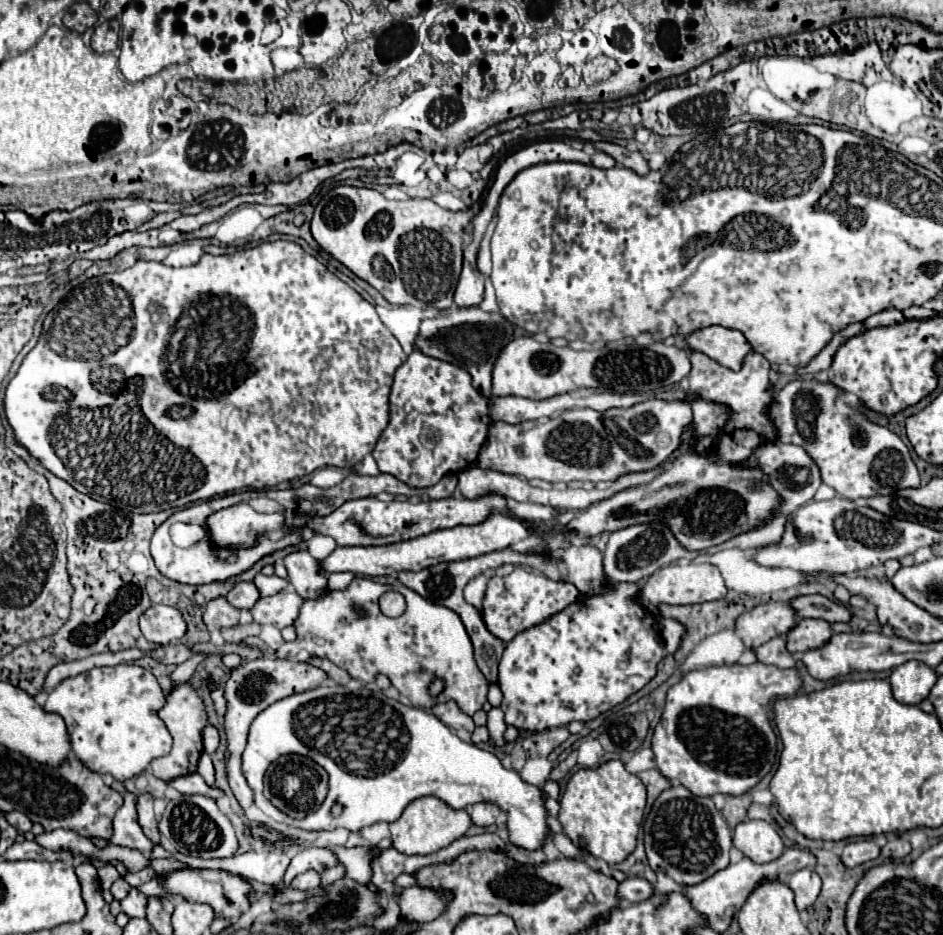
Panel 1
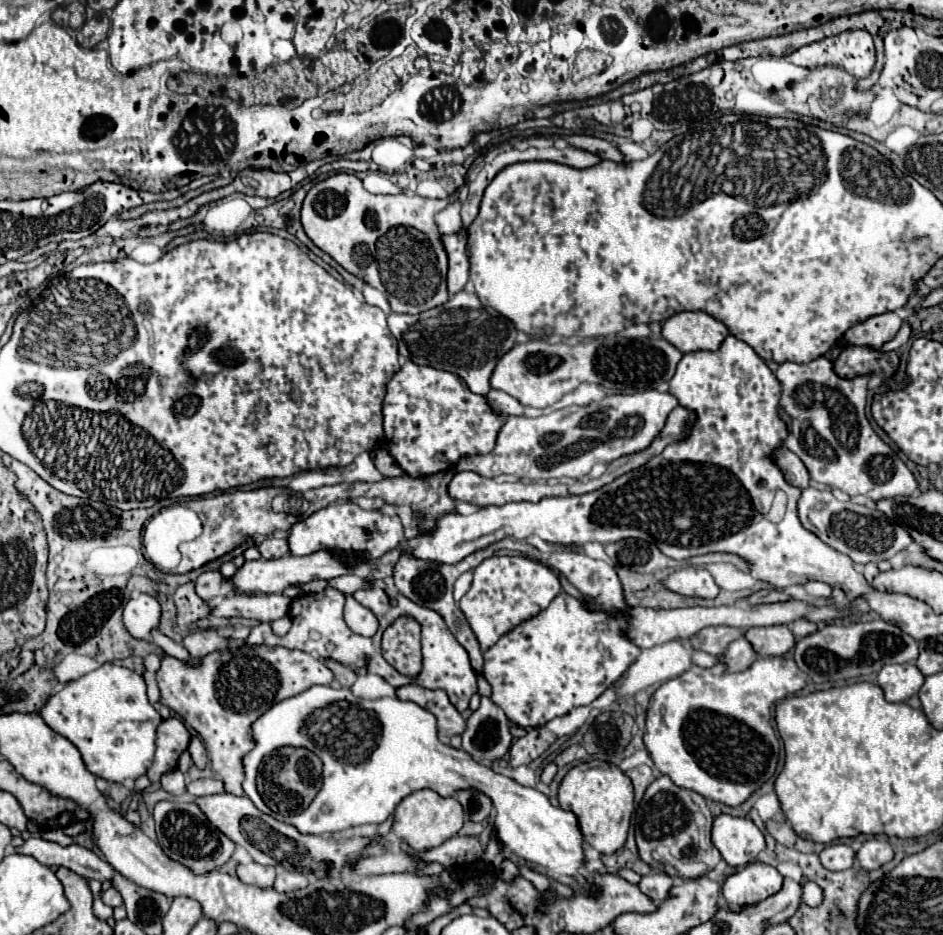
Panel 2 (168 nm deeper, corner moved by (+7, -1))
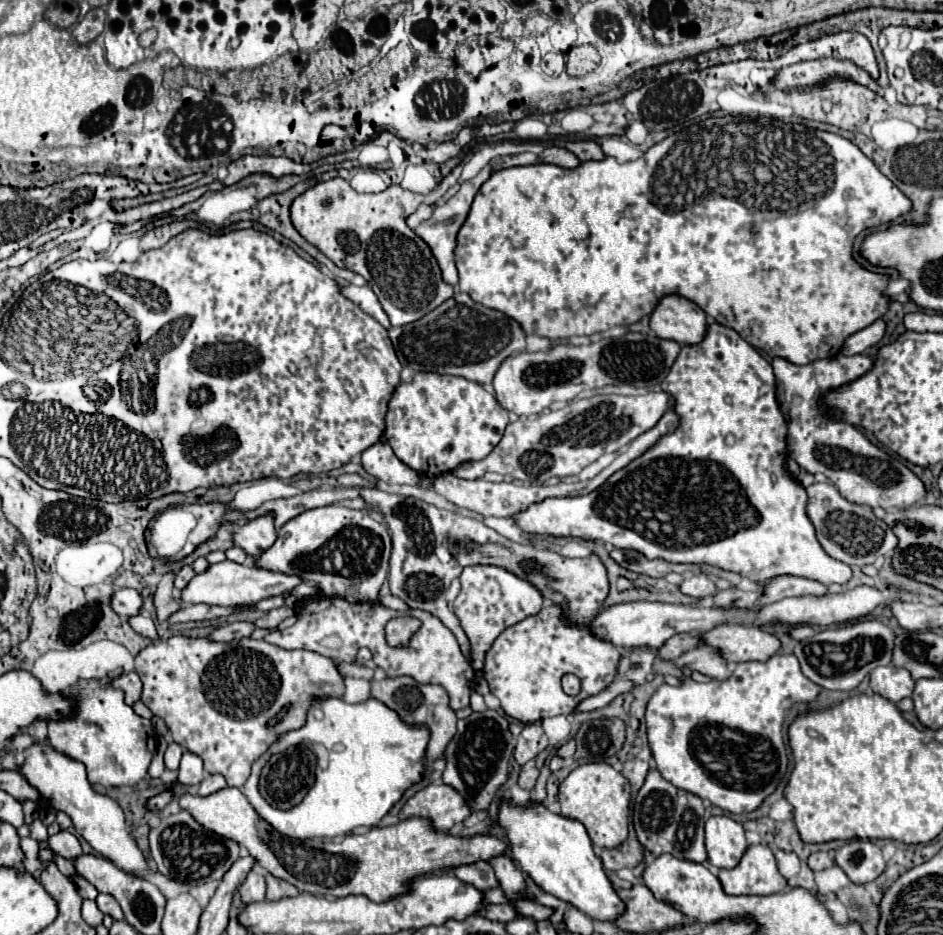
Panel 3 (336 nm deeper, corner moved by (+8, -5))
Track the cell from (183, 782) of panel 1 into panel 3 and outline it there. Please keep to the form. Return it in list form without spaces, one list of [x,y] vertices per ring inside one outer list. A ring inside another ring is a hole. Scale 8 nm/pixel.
[[[208,775],[200,785],[198,785],[198,795],[212,795],[212,793],[216,793],[216,791],[220,791],[220,789],[224,789],[226,787],[226,781],[224,781],[224,777],[222,775]]]

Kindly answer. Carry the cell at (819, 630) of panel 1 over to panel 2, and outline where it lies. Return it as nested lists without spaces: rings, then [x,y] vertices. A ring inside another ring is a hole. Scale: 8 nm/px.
[[[773,625],[773,627],[751,627],[745,631],[745,639],[751,643],[753,651],[759,657],[775,657],[787,653],[793,645],[793,633],[787,625]]]

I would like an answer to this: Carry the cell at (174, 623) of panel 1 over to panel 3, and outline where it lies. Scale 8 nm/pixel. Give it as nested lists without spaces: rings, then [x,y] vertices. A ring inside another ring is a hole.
[[[120,589],[120,591],[114,591],[112,609],[114,609],[122,619],[136,617],[138,611],[142,609],[142,597],[140,597],[140,593],[138,593],[136,589]]]

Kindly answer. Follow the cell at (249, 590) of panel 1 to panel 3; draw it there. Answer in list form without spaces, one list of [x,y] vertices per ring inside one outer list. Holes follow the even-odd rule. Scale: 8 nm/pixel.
[[[184,565],[178,573],[176,573],[176,579],[174,579],[174,587],[176,591],[182,591],[182,587],[186,587],[186,583],[190,583],[190,579],[194,577],[194,569]]]

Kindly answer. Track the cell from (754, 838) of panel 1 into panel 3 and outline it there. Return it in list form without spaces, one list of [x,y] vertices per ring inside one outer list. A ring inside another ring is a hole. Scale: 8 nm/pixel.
[[[710,817],[706,821],[706,851],[714,867],[736,867],[746,851],[748,841],[744,827],[730,817]]]

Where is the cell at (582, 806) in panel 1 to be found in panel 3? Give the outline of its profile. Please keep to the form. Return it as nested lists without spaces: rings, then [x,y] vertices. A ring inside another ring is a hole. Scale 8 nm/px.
[[[586,763],[576,767],[560,783],[558,801],[562,805],[562,815],[580,821],[594,845],[612,849],[626,841],[630,815],[630,783],[608,763]]]

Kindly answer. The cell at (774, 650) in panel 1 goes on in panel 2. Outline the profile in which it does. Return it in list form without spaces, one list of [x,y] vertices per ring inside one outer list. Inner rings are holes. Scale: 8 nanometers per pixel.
[[[741,637],[735,639],[727,645],[727,651],[723,653],[723,665],[725,665],[725,673],[733,673],[733,671],[743,671],[747,669],[751,663],[755,661],[755,651],[751,651],[751,645]]]

